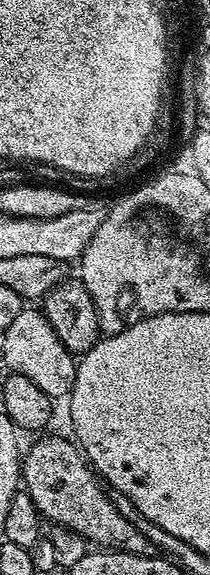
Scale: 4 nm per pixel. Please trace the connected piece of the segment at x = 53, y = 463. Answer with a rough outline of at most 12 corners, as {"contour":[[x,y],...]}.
{"contour":[[70,436],[22,458],[46,520],[107,551],[156,556]]}

